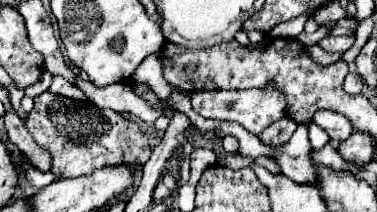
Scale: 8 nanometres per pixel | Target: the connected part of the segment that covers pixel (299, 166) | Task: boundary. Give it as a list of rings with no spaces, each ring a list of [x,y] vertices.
[[[300,124],[288,144],[278,146],[276,162],[282,168],[282,174],[298,184],[318,184],[318,170],[310,160],[310,140],[308,140],[308,126]]]

